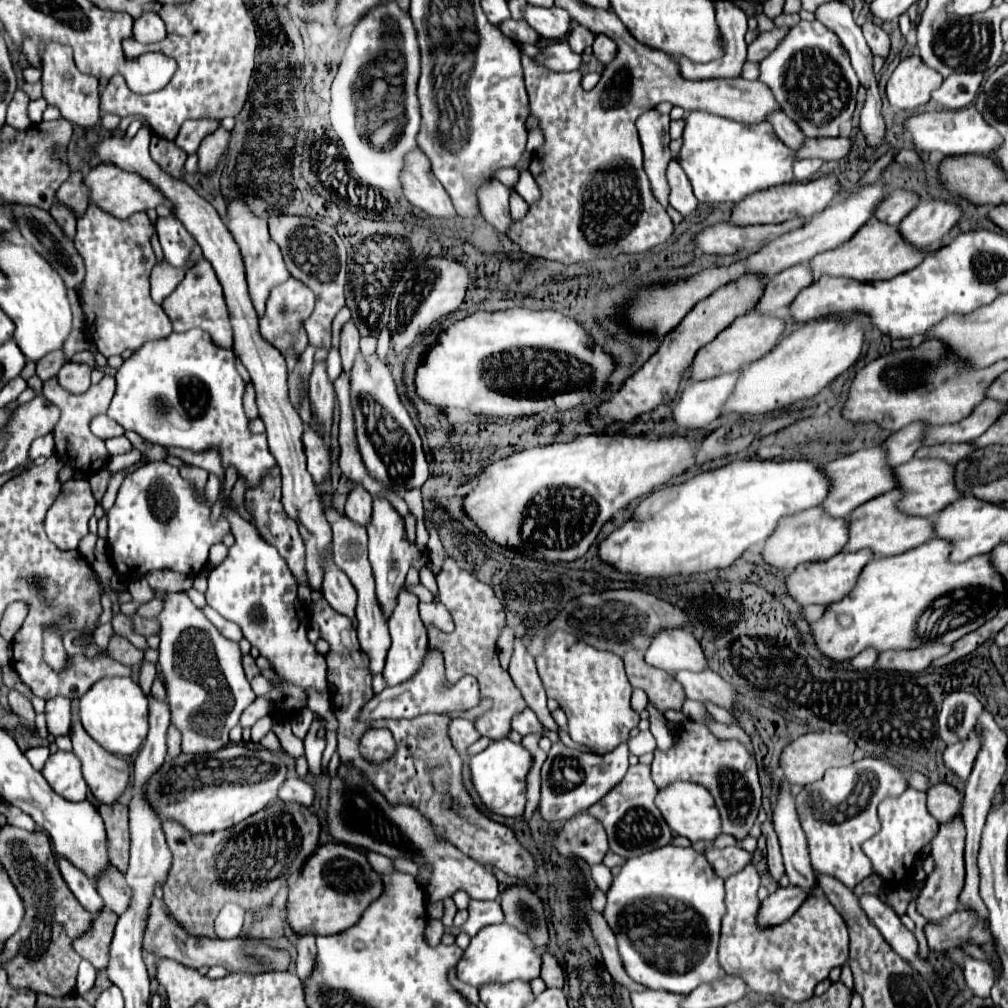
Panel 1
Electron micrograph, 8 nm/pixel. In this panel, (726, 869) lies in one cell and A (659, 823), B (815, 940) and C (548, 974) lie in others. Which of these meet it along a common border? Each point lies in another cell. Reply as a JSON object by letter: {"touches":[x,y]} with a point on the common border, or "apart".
{"A":"apart","B":{"touches":[740,871]},"C":"apart"}

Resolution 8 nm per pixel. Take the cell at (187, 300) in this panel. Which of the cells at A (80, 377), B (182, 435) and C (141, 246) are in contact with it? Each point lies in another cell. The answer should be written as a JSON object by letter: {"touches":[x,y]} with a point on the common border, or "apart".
{"A":"apart","B":{"touches":[207,333]},"C":{"touches":[168,316]}}

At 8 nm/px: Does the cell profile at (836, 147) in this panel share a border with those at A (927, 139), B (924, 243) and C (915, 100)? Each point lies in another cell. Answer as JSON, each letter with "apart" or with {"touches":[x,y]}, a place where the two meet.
{"A":"apart","B":"apart","C":"apart"}

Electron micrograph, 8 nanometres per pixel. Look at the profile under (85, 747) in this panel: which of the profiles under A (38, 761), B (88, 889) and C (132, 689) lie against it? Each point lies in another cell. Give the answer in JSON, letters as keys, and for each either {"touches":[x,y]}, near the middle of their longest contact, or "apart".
{"A":"apart","B":"apart","C":{"touches":[92,737]}}

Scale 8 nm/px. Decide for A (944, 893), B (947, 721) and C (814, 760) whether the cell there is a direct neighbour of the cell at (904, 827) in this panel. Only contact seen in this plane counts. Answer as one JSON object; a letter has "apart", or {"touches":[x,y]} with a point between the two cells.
{"A":{"touches":[935,834]},"B":"apart","C":"apart"}

